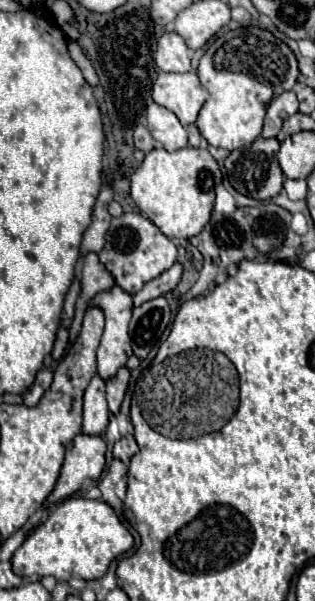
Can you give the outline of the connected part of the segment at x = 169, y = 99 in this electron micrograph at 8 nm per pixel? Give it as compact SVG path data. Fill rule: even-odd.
M159 72L153 84L153 100L171 110L179 122L187 126L197 120L197 114L207 100L207 90L201 86L197 72Z

